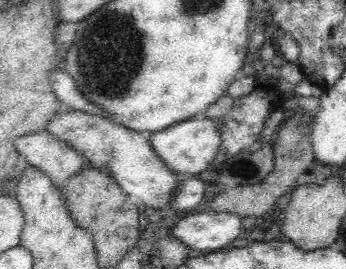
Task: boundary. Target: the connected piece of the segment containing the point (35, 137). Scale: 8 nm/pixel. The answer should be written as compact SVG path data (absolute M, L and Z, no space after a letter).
M46 128L41 132L26 133L18 137L16 150L24 155L30 166L48 174L60 190L65 189L66 182L86 163L78 151L68 143L52 137Z

